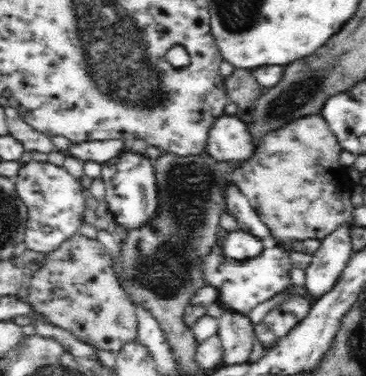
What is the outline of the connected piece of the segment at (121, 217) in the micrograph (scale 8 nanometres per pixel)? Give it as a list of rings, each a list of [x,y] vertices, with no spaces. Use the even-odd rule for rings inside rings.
[[[125,147],[117,155],[101,162],[100,176],[104,181],[106,197],[104,202],[114,216],[116,224],[123,230],[141,227],[149,221],[157,209],[157,185],[154,178],[153,159],[147,154],[135,153]]]

